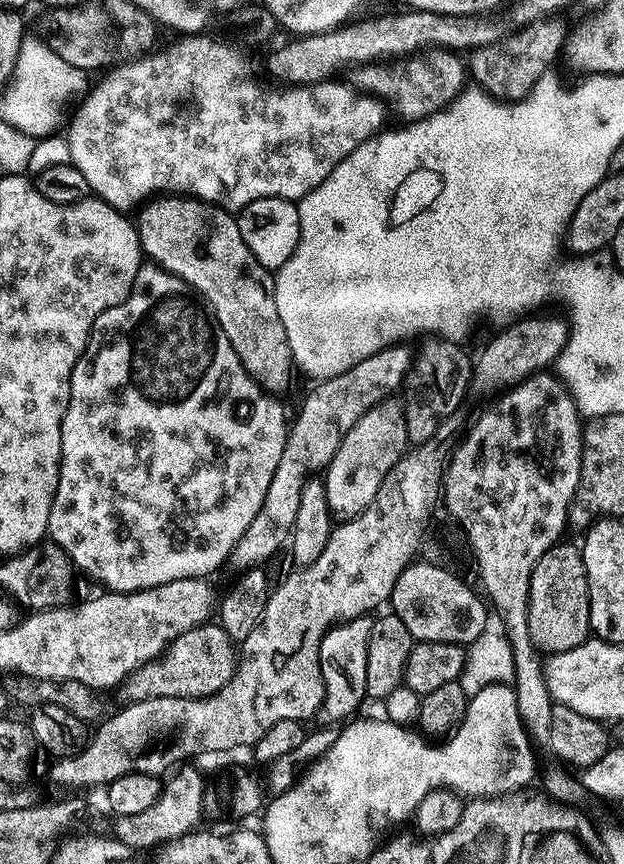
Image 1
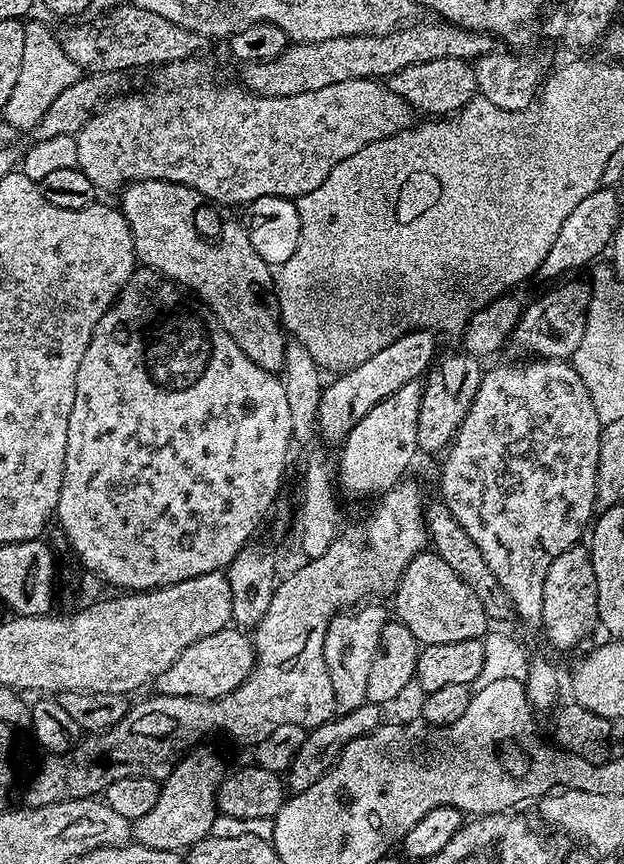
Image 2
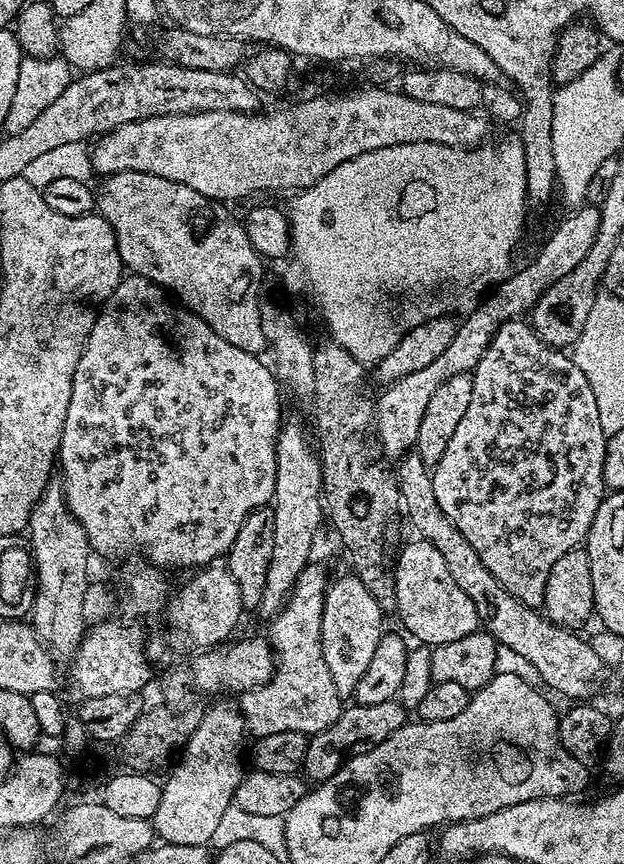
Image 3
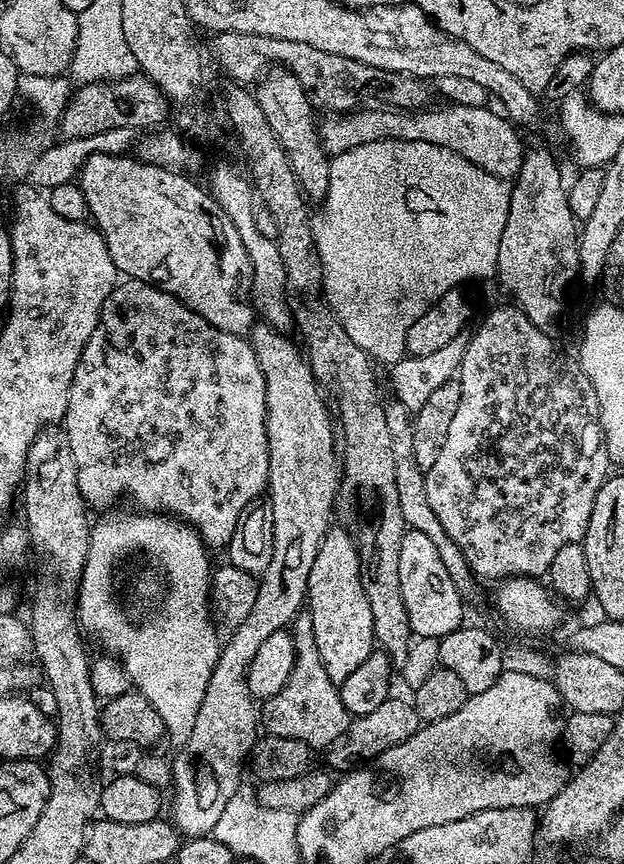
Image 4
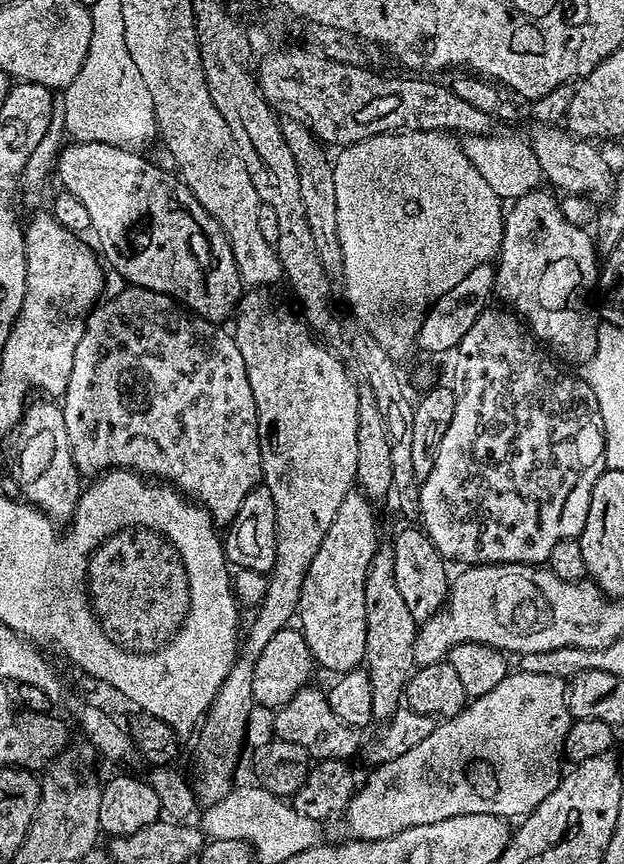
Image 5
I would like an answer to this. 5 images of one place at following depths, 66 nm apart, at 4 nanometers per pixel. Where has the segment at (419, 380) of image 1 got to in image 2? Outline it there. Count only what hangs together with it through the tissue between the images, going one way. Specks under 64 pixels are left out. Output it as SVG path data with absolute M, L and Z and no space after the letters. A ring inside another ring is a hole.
M463 350L437 355L426 373L420 394L418 410L418 449L424 452L440 452L451 445L461 422L466 418L482 375L481 361Z

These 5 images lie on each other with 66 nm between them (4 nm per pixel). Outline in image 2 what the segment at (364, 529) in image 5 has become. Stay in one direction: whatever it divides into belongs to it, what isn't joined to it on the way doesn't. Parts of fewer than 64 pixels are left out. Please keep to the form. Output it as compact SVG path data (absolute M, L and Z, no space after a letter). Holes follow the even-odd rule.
M368 602L355 610L345 610L335 616L326 630L326 642L324 643L324 661L326 670L330 674L330 686L334 692L337 713L343 714L354 710L366 703L366 682L370 678L370 662L374 658L374 650L378 644L378 638L382 632L382 626L386 619L386 613L379 608L379 603Z

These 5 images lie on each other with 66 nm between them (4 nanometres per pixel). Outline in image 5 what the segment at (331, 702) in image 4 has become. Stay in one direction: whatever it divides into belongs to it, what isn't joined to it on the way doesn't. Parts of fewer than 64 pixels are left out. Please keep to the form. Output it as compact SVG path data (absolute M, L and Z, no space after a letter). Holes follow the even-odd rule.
M315 686L303 688L290 702L286 702L275 713L272 728L275 739L294 742L308 751L313 761L343 760L351 761L351 756L360 748L357 729L349 728L334 714L328 705L328 697Z

